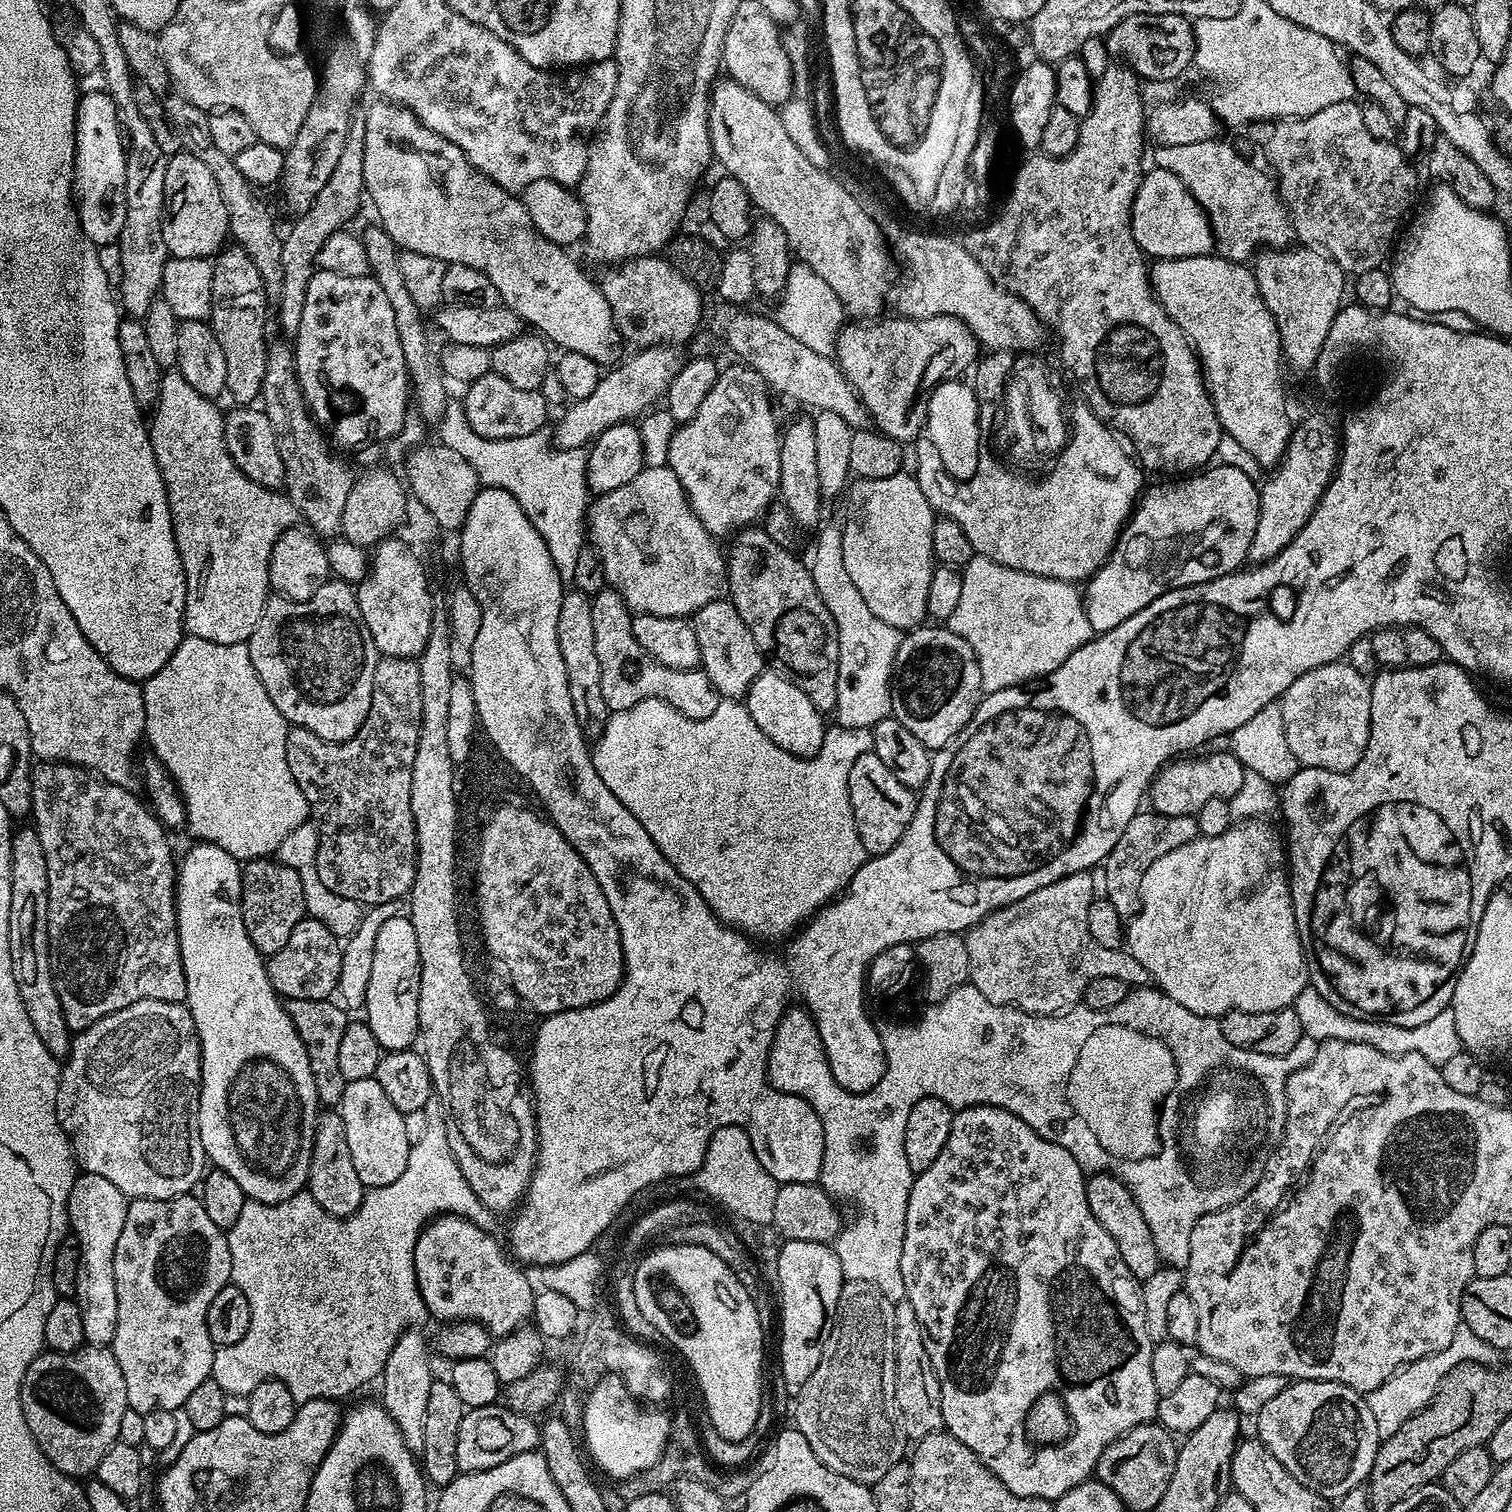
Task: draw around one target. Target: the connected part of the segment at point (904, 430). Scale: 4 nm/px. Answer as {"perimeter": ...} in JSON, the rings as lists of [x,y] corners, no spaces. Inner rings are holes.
{"perimeter":[[[958,317],[884,319],[845,323],[836,339],[834,359],[840,365],[844,377],[852,383],[854,390],[860,395],[860,401],[868,408],[868,415],[879,431],[895,440],[912,442],[921,435],[921,428],[925,424],[925,405],[922,403],[922,398],[927,397],[936,385],[949,379],[953,374],[960,374],[963,368],[971,369],[981,355],[982,345],[971,329]]]}

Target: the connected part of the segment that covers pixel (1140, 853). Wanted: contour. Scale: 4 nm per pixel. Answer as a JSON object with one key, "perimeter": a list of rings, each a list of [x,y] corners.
{"perimeter":[[[1141,810],[1134,818],[1130,818],[1126,830],[1122,830],[1122,838],[1114,842],[1114,850],[1110,850],[1103,863],[1107,873],[1107,899],[1124,921],[1131,921],[1132,917],[1140,914],[1142,878],[1146,870],[1150,870],[1150,865],[1158,858],[1170,854],[1170,850],[1186,846],[1197,835],[1195,816],[1167,816]]]}

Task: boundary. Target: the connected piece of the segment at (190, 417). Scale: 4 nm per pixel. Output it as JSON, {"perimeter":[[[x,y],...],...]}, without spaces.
{"perimeter":[[[178,370],[165,371],[160,397],[150,416],[154,458],[164,479],[176,549],[186,574],[184,630],[194,638],[219,644],[247,644],[270,595],[268,571],[274,542],[301,519],[292,499],[283,491],[267,488],[242,474],[224,445],[225,413],[216,409],[215,399],[198,394]]]}

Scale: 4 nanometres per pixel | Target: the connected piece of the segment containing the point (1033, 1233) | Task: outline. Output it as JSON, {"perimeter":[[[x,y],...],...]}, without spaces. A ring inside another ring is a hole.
{"perimeter":[[[979,1104],[973,1108],[961,1108],[953,1115],[950,1138],[946,1138],[946,1146],[942,1146],[942,1154],[938,1154],[938,1158],[930,1166],[930,1170],[920,1172],[912,1181],[910,1202],[906,1206],[906,1234],[902,1238],[902,1282],[905,1297],[910,1302],[910,1306],[914,1306],[914,1314],[918,1314],[918,1322],[924,1327],[926,1333],[926,1350],[930,1354],[930,1362],[934,1366],[940,1383],[944,1428],[951,1436],[958,1438],[958,1442],[962,1442],[970,1450],[974,1450],[976,1457],[1000,1479],[1002,1486],[1006,1486],[1006,1490],[1010,1490],[1010,1494],[1018,1494],[1022,1498],[1042,1498],[1055,1502],[1059,1496],[1066,1494],[1071,1488],[1078,1486],[1095,1473],[1098,1458],[1102,1458],[1102,1454],[1106,1450],[1106,1446],[1110,1446],[1110,1442],[1114,1442],[1122,1434],[1134,1430],[1134,1426],[1151,1424],[1156,1420],[1156,1411],[1161,1397],[1158,1390],[1154,1390],[1154,1373],[1150,1370],[1150,1358],[1154,1345],[1150,1333],[1146,1331],[1146,1306],[1142,1306],[1141,1281],[1136,1280],[1134,1274],[1130,1274],[1130,1270],[1126,1270],[1126,1262],[1122,1262],[1122,1254],[1118,1254],[1118,1246],[1114,1246],[1114,1238],[1110,1238],[1110,1234],[1106,1234],[1106,1230],[1102,1230],[1102,1226],[1098,1226],[1094,1214],[1090,1214],[1090,1202],[1086,1202],[1086,1173],[1078,1166],[1074,1154],[1070,1154],[1070,1150],[1039,1136],[1033,1128],[1026,1126],[1026,1122],[1022,1122],[1022,1118],[1001,1108],[985,1104]],[[1064,1412],[1068,1415],[1069,1426],[1072,1427],[1068,1436],[1064,1436]]]}

